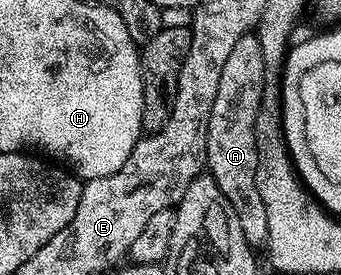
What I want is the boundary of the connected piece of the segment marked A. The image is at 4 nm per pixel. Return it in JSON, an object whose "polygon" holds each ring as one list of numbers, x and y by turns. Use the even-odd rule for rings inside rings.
{"polygon":[[249,33,234,45,226,65,222,65,222,78,218,80,218,94,210,109,208,136,206,137,207,174,214,177,218,189,222,189,226,201,238,213,242,233,254,249,267,244,266,207,262,205,262,193,258,193,258,141,256,121,266,81,266,61,262,57,260,36]]}

